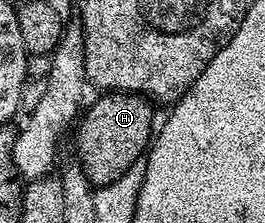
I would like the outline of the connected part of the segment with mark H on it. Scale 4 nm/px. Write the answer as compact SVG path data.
M108 90L93 102L92 105L83 109L76 128L76 156L78 164L84 169L86 178L94 186L110 184L119 178L124 172L134 168L135 160L145 155L150 141L154 136L154 124L152 128L153 101L139 92L121 92Z

